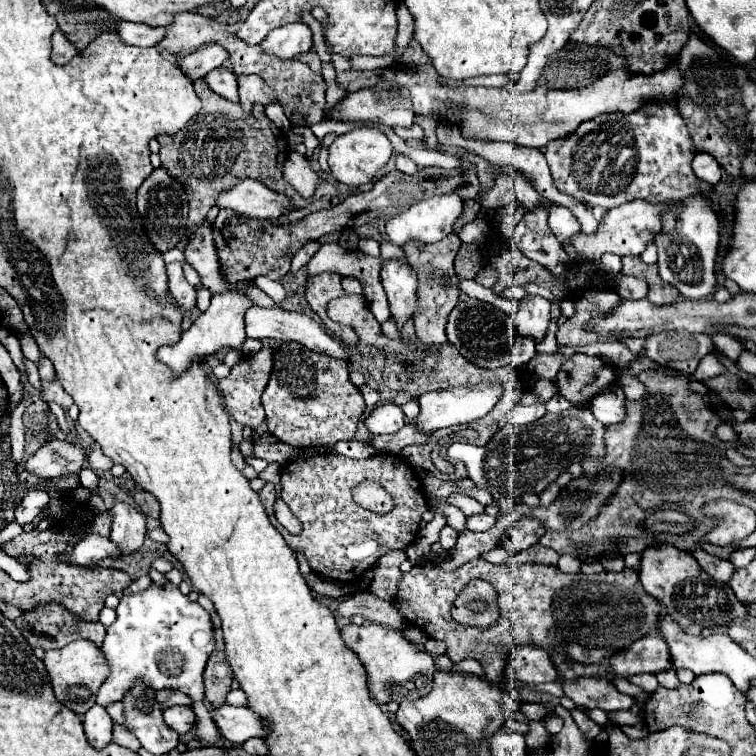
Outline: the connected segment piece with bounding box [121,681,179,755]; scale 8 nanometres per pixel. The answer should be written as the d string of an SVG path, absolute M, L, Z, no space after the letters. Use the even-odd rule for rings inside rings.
M135 681L133 689L121 699L125 715L123 727L129 729L149 753L161 755L177 747L179 735L165 725L155 693L157 691L145 687L143 681Z

